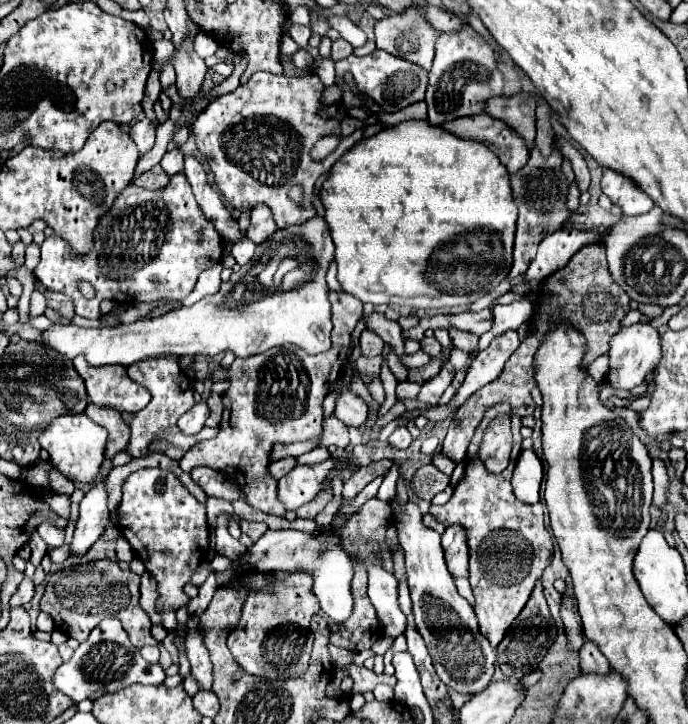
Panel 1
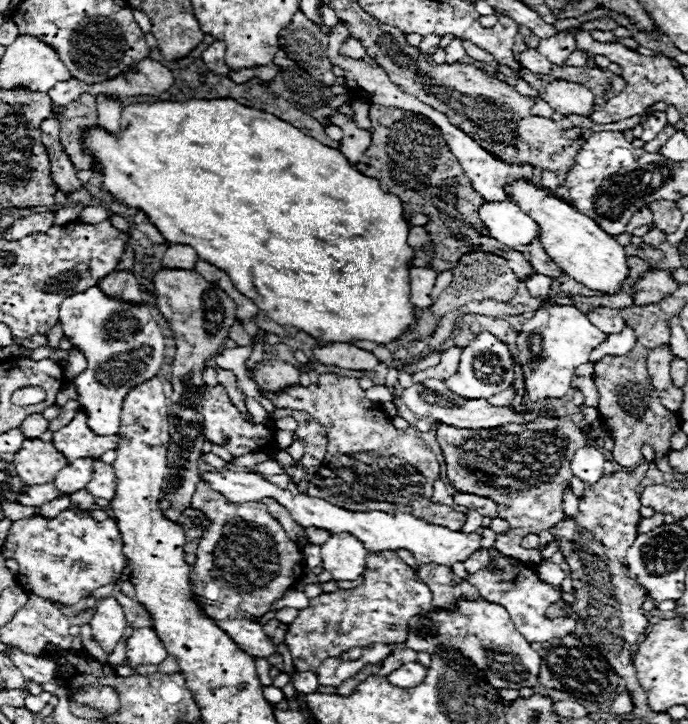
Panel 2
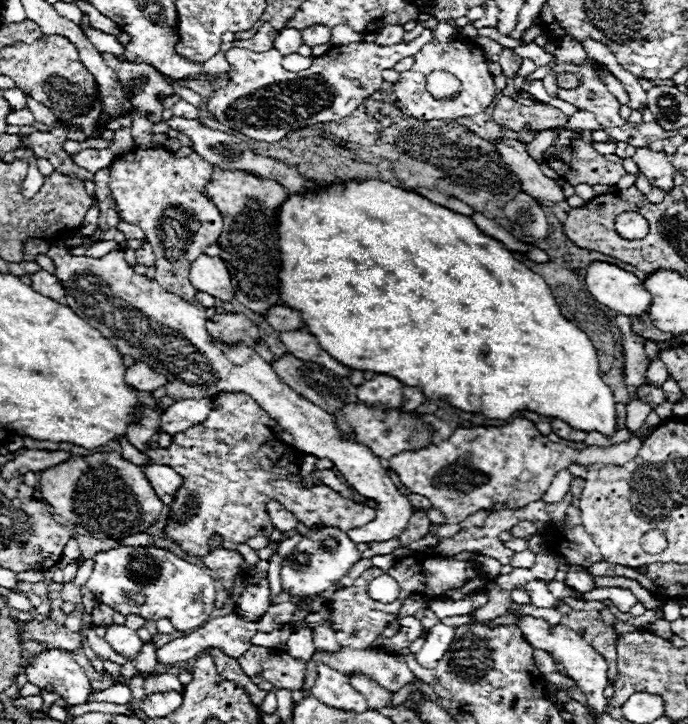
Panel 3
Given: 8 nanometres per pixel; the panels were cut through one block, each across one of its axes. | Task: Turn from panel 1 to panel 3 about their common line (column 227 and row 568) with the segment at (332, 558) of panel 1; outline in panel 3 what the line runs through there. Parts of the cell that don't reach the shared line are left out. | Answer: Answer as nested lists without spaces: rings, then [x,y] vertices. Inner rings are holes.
[[[572,566],[570,568],[570,572],[566,576],[566,584],[572,586],[574,590],[578,590],[578,592],[592,592],[592,590],[596,590],[594,578],[582,566]]]

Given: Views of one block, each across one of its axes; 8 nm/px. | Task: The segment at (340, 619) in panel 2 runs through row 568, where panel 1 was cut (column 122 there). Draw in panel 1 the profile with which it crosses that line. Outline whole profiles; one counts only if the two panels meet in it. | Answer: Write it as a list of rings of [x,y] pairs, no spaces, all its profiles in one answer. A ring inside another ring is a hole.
[[[74,358],[76,372],[84,378],[90,402],[118,412],[138,412],[150,402],[150,392],[128,376],[120,365],[90,366],[86,358]]]

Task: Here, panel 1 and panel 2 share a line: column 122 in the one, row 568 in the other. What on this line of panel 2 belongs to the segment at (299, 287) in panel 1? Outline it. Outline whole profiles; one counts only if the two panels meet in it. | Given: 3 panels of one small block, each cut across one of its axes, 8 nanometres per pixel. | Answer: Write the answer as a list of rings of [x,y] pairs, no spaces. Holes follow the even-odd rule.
[[[332,534],[322,546],[322,566],[334,580],[356,580],[366,570],[368,550],[352,534]]]

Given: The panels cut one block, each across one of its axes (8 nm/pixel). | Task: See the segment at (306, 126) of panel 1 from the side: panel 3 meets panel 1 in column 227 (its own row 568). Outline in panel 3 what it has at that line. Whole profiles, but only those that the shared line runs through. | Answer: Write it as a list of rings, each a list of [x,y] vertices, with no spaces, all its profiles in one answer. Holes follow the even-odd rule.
[[[120,546],[112,548],[108,552],[100,552],[94,556],[94,572],[86,586],[94,592],[96,600],[100,604],[110,606],[112,610],[120,612],[122,616],[138,614],[146,620],[160,620],[168,618],[174,622],[174,628],[178,632],[194,632],[198,626],[202,626],[206,620],[210,620],[210,612],[214,610],[214,580],[204,572],[204,568],[198,568],[190,562],[184,562],[176,558],[174,554],[152,548],[152,546]],[[122,592],[144,592],[146,602],[142,606],[130,606],[122,600]]]

